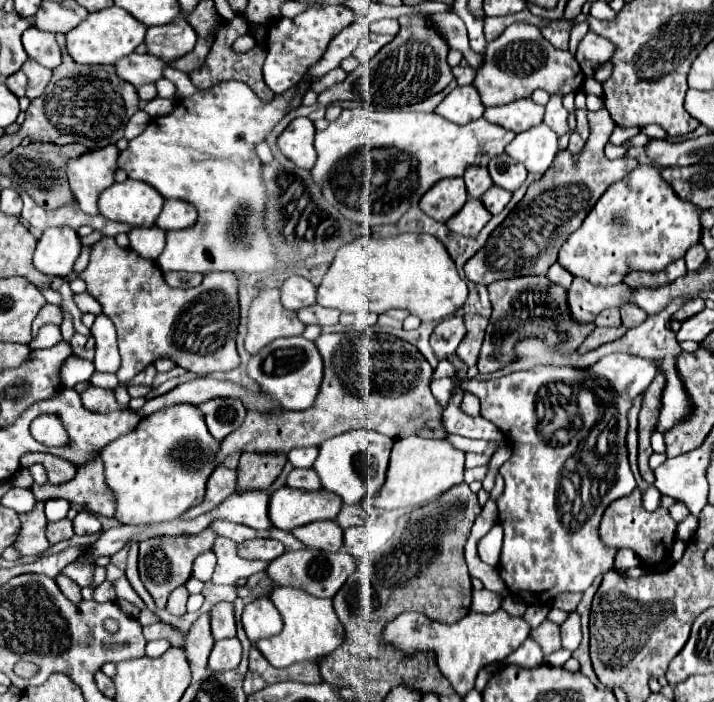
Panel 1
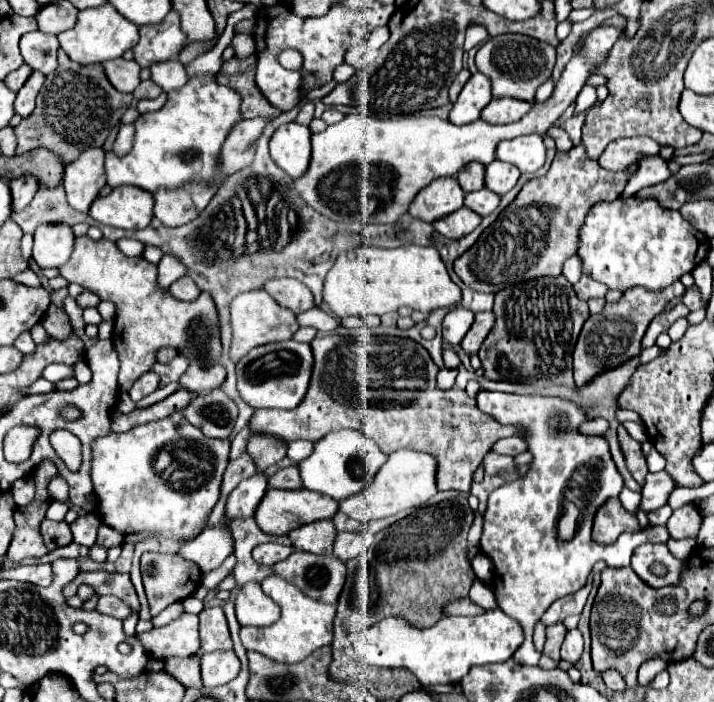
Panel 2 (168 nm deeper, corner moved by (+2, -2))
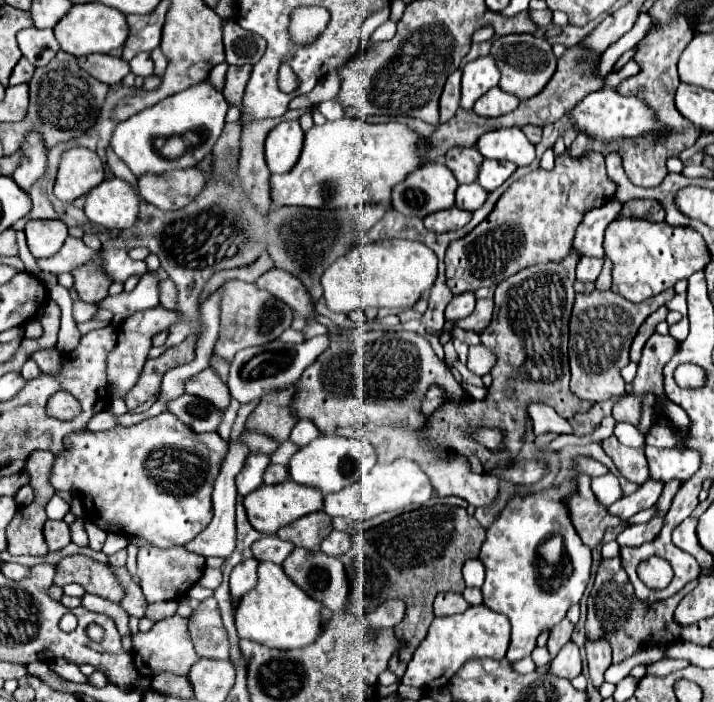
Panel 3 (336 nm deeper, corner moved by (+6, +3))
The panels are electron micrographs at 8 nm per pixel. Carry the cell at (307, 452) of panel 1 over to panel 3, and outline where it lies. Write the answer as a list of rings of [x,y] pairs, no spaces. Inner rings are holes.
[[[302,418],[302,420],[298,420],[296,426],[292,428],[290,440],[292,440],[294,444],[298,444],[298,446],[306,446],[308,442],[312,442],[312,440],[318,438],[318,436],[320,436],[320,432],[318,432],[318,428],[314,426],[314,422],[308,420],[308,418]]]

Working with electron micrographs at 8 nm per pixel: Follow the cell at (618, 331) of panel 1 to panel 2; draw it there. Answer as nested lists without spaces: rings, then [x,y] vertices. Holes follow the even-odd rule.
[[[676,281],[674,285],[670,285],[662,291],[630,287],[618,303],[608,303],[600,315],[590,315],[582,327],[582,333],[580,333],[576,349],[574,349],[574,381],[576,381],[576,385],[584,385],[602,369],[616,367],[616,365],[624,363],[626,359],[638,355],[640,341],[642,341],[650,321],[664,309],[664,305],[670,299],[682,295],[684,291],[686,291],[686,287],[682,285],[682,281]]]

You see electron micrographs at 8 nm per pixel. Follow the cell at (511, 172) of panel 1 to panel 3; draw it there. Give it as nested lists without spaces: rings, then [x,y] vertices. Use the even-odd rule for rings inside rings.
[[[484,160],[478,172],[478,184],[486,190],[492,192],[498,186],[502,186],[516,170],[518,166],[514,166],[514,162],[506,162],[506,160]]]

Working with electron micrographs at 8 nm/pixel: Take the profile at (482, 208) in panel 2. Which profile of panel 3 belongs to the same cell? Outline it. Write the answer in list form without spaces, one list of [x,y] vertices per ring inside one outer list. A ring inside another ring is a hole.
[[[474,182],[474,184],[460,184],[458,190],[456,190],[456,206],[460,210],[474,212],[474,210],[478,210],[478,206],[482,206],[486,196],[488,196],[486,190],[482,190],[482,186],[478,182]]]

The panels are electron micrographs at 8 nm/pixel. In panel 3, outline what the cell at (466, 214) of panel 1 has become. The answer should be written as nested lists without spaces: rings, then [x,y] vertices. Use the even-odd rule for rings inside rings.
[[[448,208],[448,210],[440,210],[434,212],[430,216],[424,218],[424,226],[430,232],[450,232],[450,230],[458,230],[462,226],[466,226],[466,222],[470,222],[470,212],[460,210],[460,208]]]

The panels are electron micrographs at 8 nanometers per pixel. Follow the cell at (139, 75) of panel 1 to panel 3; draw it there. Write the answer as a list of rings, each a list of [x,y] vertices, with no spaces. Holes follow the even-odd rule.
[[[90,54],[78,58],[78,64],[84,72],[94,76],[96,80],[104,84],[116,84],[122,82],[122,78],[130,72],[128,62],[122,62],[120,58],[108,56],[108,54]]]

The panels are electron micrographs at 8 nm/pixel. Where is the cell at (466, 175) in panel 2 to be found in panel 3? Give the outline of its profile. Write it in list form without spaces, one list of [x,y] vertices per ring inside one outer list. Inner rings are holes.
[[[454,146],[444,156],[444,164],[454,172],[460,184],[476,182],[482,160],[482,154],[478,154],[474,146]]]

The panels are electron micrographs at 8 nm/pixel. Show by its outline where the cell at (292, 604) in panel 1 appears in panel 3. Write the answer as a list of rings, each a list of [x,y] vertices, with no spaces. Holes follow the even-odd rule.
[[[260,562],[254,590],[250,590],[236,608],[236,628],[240,638],[248,638],[270,648],[292,650],[314,642],[330,616],[332,612],[326,610],[320,602],[314,602],[304,590],[300,590],[284,574],[282,566],[274,562]]]

